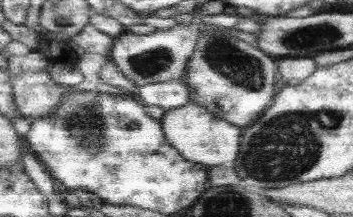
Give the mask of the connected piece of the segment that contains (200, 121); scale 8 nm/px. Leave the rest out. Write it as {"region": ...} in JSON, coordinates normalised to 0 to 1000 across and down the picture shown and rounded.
{"region":[[[535,470],[527,488],[479,507],[456,553],[467,631],[479,659],[513,696],[521,728],[538,728],[538,747],[589,770],[654,765],[674,728],[691,599],[640,562],[640,548],[618,544],[603,512],[561,475]]]}

